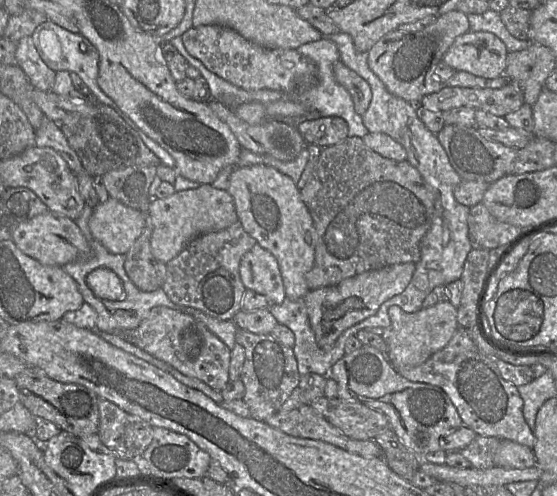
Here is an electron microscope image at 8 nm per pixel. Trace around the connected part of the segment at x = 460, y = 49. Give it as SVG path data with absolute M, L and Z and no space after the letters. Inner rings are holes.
M472 31L458 36L442 60L455 71L466 71L484 78L504 75L507 48L495 34Z

